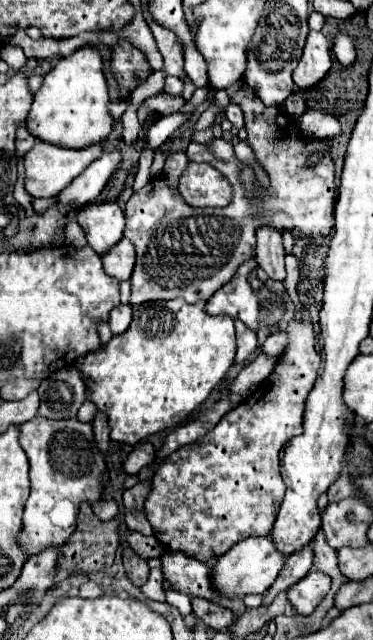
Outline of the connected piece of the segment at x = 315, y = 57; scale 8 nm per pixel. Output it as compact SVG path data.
M310 31L302 59L294 71L294 83L298 89L312 89L316 87L326 73L332 67L332 57L330 57L330 43L320 31Z

